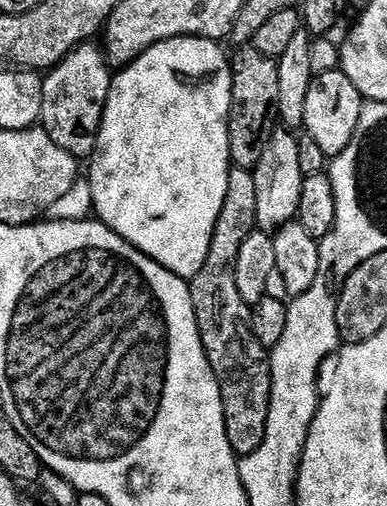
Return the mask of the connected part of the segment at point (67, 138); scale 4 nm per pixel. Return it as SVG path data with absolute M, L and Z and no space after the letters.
M94 44L77 46L42 78L41 129L64 152L79 160L89 159L98 149L98 133L110 95L112 66L107 55L99 47L98 50Z

